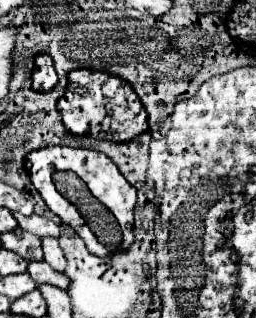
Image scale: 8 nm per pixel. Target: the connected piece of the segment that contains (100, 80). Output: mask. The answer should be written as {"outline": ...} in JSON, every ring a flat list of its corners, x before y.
{"outline":[[72,71,68,75,68,87,58,101,58,111,62,113,62,121,72,135,88,135,94,139,124,143,148,131,146,109,140,103,140,97,132,89,132,85,116,75,102,71]]}

